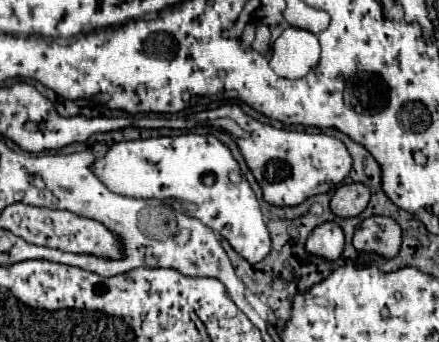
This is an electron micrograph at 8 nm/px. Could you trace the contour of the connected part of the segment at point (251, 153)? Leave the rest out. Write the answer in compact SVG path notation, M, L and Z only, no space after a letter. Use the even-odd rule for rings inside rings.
M222 105L212 111L202 111L198 115L202 123L208 123L218 117L232 117L238 121L238 125L250 133L248 139L240 139L236 145L256 177L264 201L278 207L294 207L304 203L304 199L314 197L318 193L328 193L332 187L336 187L352 169L352 159L346 149L346 145L330 137L326 133L300 133L300 131L286 131L276 129L268 123L260 123L252 117L248 117L238 105Z

